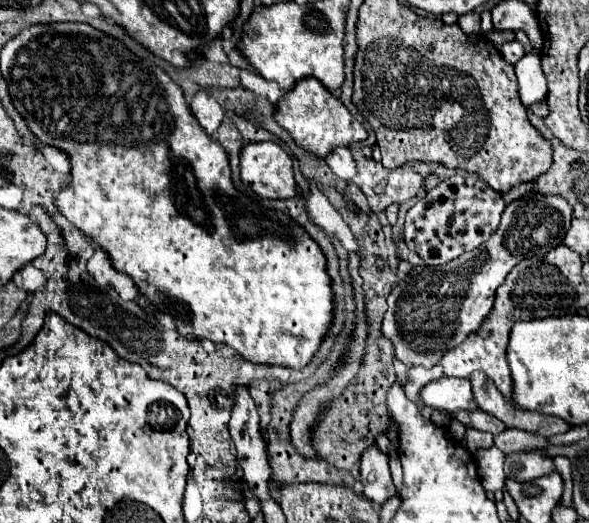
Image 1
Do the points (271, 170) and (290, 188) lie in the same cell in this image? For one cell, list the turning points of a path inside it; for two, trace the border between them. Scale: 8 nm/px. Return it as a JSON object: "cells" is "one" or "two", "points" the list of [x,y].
{"cells":"one","points":[[285,188]]}

